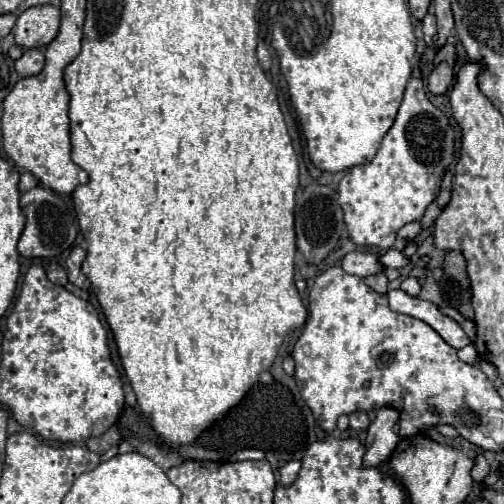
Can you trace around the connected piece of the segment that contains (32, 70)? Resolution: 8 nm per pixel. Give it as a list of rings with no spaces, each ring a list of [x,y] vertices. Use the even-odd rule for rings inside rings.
[[[28,49],[18,61],[14,61],[14,67],[20,77],[36,75],[44,67],[44,53],[40,49]]]

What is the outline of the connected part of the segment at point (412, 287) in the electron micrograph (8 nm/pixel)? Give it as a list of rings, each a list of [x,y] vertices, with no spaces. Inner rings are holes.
[[[408,277],[408,279],[402,281],[400,289],[402,289],[404,293],[408,293],[410,297],[418,297],[418,295],[420,295],[420,281],[418,281],[416,277]]]

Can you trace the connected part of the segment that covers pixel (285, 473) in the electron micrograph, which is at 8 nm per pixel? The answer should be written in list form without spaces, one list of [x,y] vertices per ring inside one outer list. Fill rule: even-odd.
[[[292,461],[292,463],[286,463],[282,469],[280,469],[280,483],[282,485],[290,485],[296,475],[300,471],[300,461]]]

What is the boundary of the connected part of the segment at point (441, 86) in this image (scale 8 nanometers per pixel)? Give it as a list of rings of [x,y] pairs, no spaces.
[[[440,63],[434,67],[434,71],[428,77],[428,89],[432,95],[444,95],[448,91],[448,87],[452,85],[454,73],[446,63]]]

